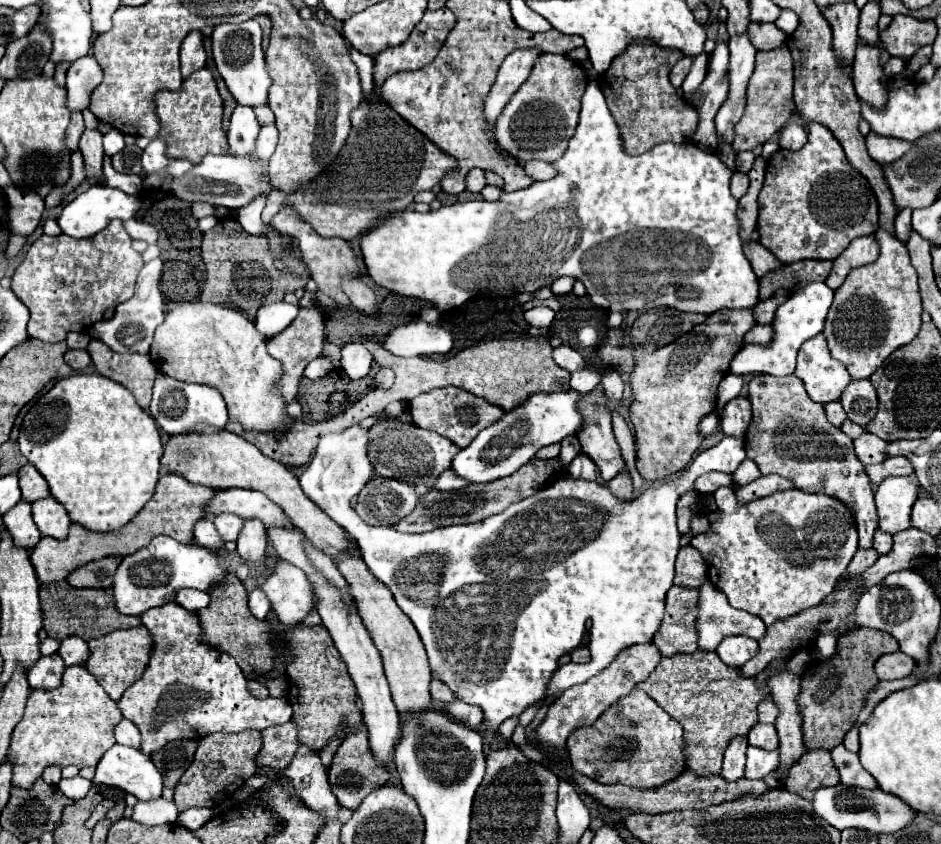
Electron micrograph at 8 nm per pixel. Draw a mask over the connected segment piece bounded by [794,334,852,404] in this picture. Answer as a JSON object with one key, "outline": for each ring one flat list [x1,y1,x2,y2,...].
{"outline":[[824,334,802,344,794,374,804,382,808,396,818,404,838,400,844,388,852,382,846,366,830,356]]}

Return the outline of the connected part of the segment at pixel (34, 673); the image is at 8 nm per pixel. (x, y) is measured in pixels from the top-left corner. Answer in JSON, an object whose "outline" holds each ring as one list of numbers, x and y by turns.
{"outline":[[58,654,52,656,40,656,38,662,28,670,28,682,30,688,44,688,44,690,52,690,60,686,62,674,64,674,64,660]]}

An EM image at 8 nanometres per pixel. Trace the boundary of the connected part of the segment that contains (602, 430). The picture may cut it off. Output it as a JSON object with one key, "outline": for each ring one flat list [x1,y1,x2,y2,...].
{"outline":[[598,386,588,398,578,402,582,414,582,426,576,432,582,452,586,452,600,470,602,480,610,482,624,472,626,462,620,454,620,446,614,438,612,416,604,404,604,390]]}

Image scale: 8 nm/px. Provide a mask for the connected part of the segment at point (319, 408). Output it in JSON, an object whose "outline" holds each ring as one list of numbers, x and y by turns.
{"outline":[[342,368,332,370,324,378,308,380,302,378,298,402,302,404,304,422,324,422,332,416,350,408,356,400,366,396,372,390,372,378,352,380]]}

